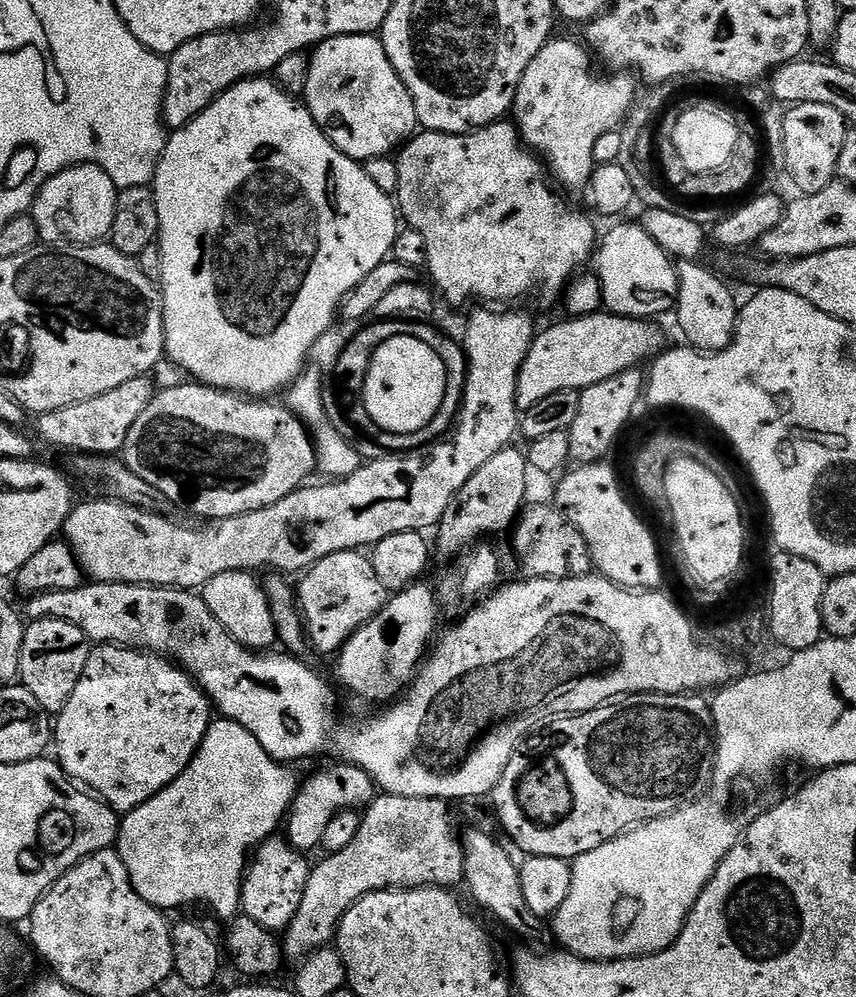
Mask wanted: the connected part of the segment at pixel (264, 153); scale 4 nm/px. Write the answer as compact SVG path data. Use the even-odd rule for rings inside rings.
M272 78L240 80L230 90L223 92L206 111L199 112L185 128L175 129L167 137L164 153L161 154L156 167L154 191L158 202L158 218L160 219L160 234L158 237L160 245L160 278L158 287L164 301L164 351L167 359L173 360L193 381L206 384L210 388L223 388L225 392L238 392L249 398L272 398L275 397L275 392L283 393L287 386L294 383L296 376L303 372L305 365L309 363L308 351L315 346L316 340L322 339L327 334L328 327L335 320L338 320L340 303L344 301L346 294L350 294L350 290L354 290L354 286L358 286L358 282L362 282L362 278L366 278L366 274L370 274L370 270L374 270L374 266L378 266L383 260L391 257L392 247L396 241L398 231L398 205L395 199L389 193L378 190L378 186L374 186L374 181L370 178L370 174L366 174L363 163L350 159L332 145L330 138L326 138L326 134L318 126L318 122L314 122L307 104L301 102L297 97L291 96L289 92L285 92Z

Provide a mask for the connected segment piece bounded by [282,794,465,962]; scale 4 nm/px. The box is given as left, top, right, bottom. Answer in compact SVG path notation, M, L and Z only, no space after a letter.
M387 794L377 795L376 799L363 809L358 826L358 835L350 841L350 846L343 850L327 853L325 860L315 861L308 873L306 894L298 906L298 914L290 926L282 933L282 952L295 962L317 952L320 948L329 947L335 941L336 931L350 906L361 900L366 894L384 892L388 888L447 888L455 889L455 884L463 885L464 850L461 844L461 833L456 833L456 824L452 821L449 801L431 800L430 798L402 798Z

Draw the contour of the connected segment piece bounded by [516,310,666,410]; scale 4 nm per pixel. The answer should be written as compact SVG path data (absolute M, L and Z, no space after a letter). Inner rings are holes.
M599 310L588 316L565 318L561 324L552 324L533 340L518 374L516 405L522 410L558 394L562 390L580 392L614 374L631 368L640 368L645 362L659 357L665 351L664 332L651 319L615 316Z

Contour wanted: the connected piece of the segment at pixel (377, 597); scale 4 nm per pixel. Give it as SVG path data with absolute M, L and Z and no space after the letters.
M363 551L339 552L322 558L299 577L298 609L303 617L307 643L316 652L339 653L344 644L370 618L384 609L390 593L378 574L374 574L371 559Z

